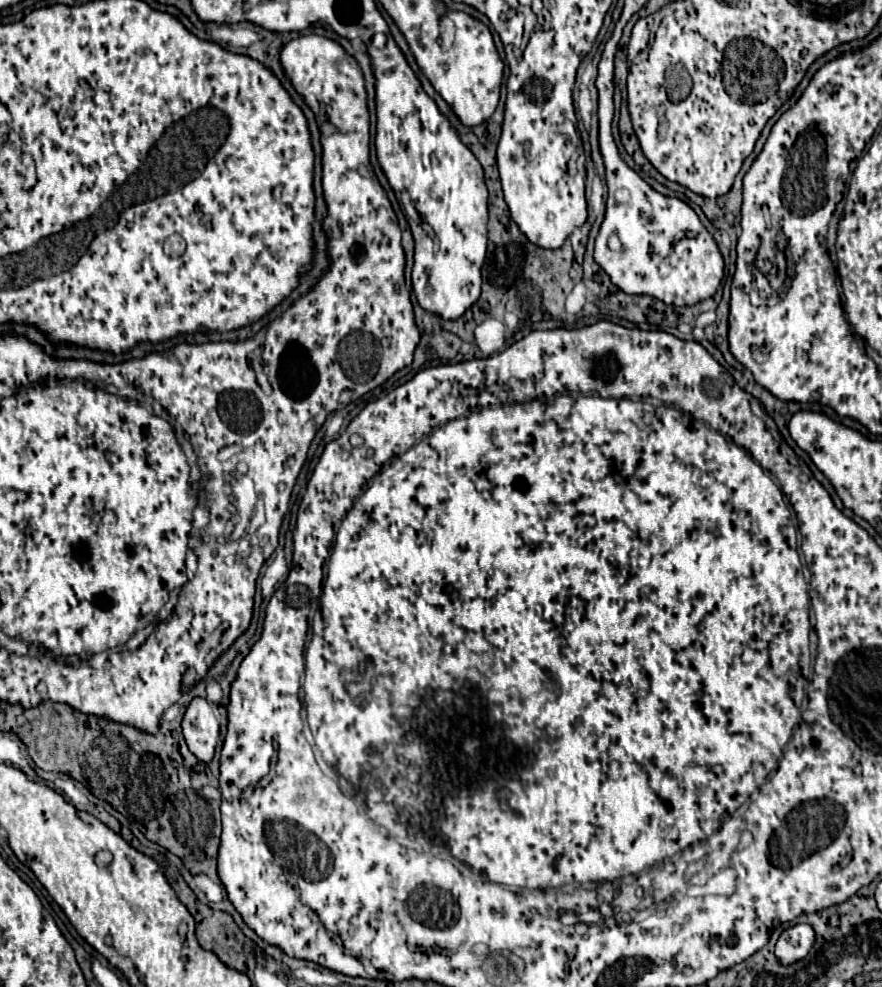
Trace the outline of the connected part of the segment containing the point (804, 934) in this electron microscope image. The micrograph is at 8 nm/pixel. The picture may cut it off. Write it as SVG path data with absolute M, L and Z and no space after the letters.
M807 923L801 925L793 925L789 927L777 941L775 949L775 957L779 959L779 963L797 963L801 959L805 959L805 955L809 953L809 947L813 947L813 939L815 939L815 931L813 927L809 927Z

